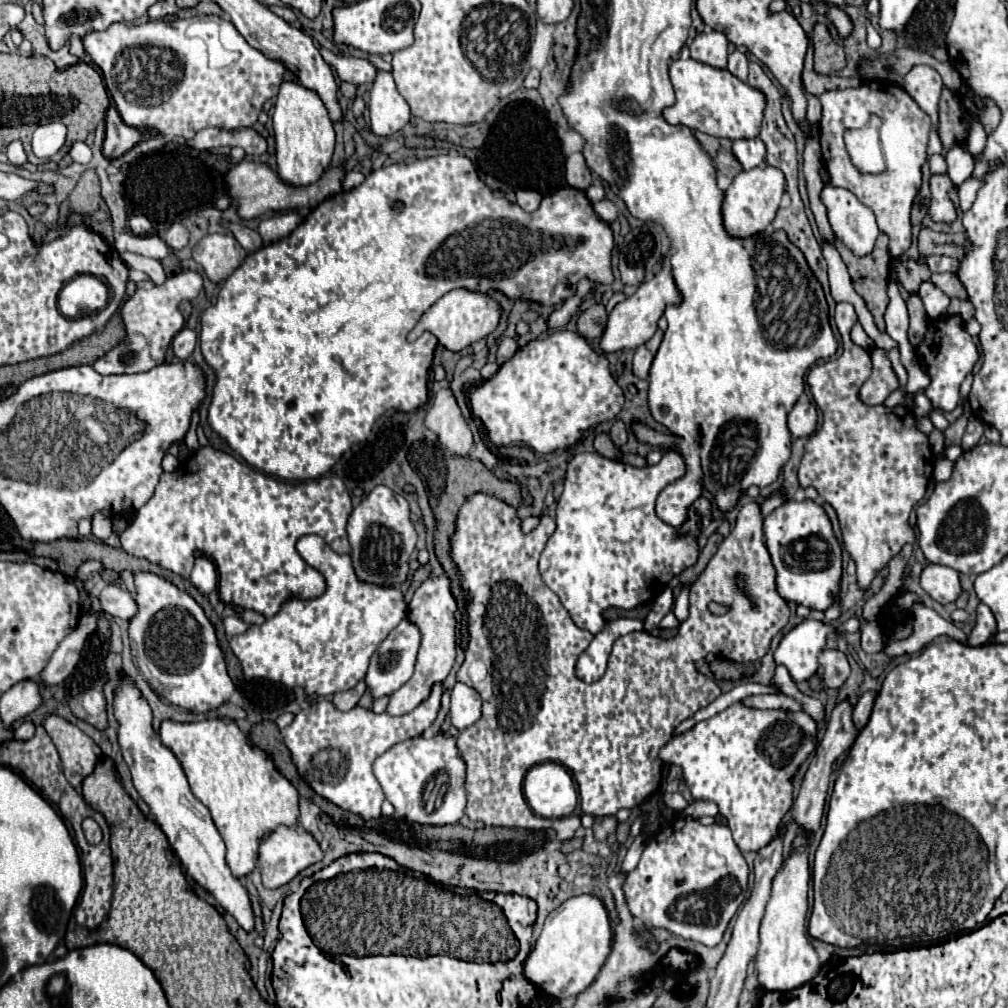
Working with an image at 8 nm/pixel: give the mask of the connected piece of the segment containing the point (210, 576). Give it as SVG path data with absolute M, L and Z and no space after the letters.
M198 556L194 562L194 570L190 574L190 580L202 594L210 594L218 584L218 574L216 574L212 560L206 556Z

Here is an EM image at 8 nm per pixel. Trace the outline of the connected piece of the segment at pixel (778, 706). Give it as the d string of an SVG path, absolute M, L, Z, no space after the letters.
M760 694L760 696L748 696L742 700L742 704L746 704L748 708L762 708L762 710L788 710L788 712L796 712L802 710L802 706L784 694Z

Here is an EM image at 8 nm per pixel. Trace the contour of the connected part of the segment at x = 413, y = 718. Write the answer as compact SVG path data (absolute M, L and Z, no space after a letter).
M434 684L430 696L404 716L390 716L388 712L376 714L370 708L354 706L350 712L334 708L330 700L318 700L308 709L296 714L294 722L282 730L284 744L288 746L300 776L326 800L342 810L360 814L362 818L378 818L384 802L382 786L378 784L372 764L378 756L390 750L394 744L422 736L426 728L436 720L440 710L442 684Z

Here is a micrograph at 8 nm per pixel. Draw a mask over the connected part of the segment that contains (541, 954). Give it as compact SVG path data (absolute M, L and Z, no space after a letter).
M594 894L574 896L548 914L544 928L524 962L524 976L550 1000L564 1000L584 992L592 984L612 952L612 944L614 932L604 902Z

